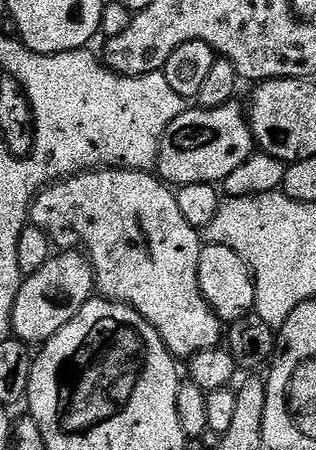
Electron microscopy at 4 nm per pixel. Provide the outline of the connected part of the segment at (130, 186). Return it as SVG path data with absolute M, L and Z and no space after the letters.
M82 171L80 175L71 175L44 187L31 204L29 219L34 227L51 238L56 248L78 248L80 239L82 250L91 260L98 294L135 308L149 325L155 327L155 332L176 360L187 361L205 349L220 346L225 327L199 288L199 258L204 249L204 244L199 243L200 232L185 221L175 197L176 192L150 171Z

